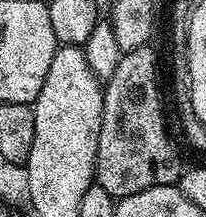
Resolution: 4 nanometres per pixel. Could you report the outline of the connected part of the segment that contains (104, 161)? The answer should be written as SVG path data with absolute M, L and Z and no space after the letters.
M147 45L140 49L132 49L123 54L120 65L116 65L116 73L105 80L102 92L102 124L96 149L94 174L96 181L115 200L128 197L132 193L144 193L144 189L152 189L160 185L174 185L179 182L184 164L178 160L178 151L170 144L166 136L166 119L162 115L154 115L162 95L158 92L158 55L153 46Z

